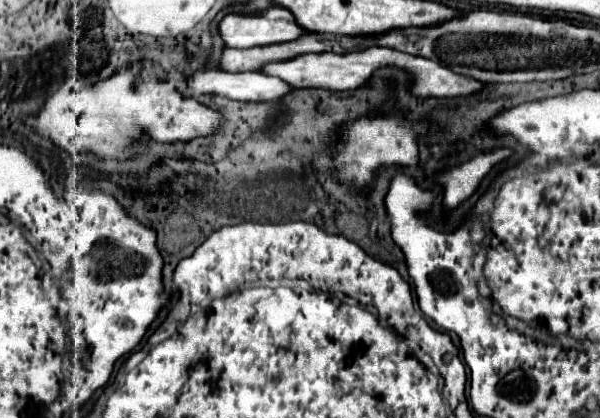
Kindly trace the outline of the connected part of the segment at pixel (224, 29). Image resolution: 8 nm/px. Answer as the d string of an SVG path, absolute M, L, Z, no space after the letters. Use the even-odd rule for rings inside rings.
M267 7L257 13L229 13L219 21L219 33L227 47L247 49L255 45L271 45L293 41L305 31L293 21L283 7Z

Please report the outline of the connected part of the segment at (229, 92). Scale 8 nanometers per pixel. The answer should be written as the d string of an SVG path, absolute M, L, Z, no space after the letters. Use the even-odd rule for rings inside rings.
M221 69L195 71L187 79L187 87L199 95L221 95L233 101L275 101L291 91L291 87L277 77L253 71L229 73Z

